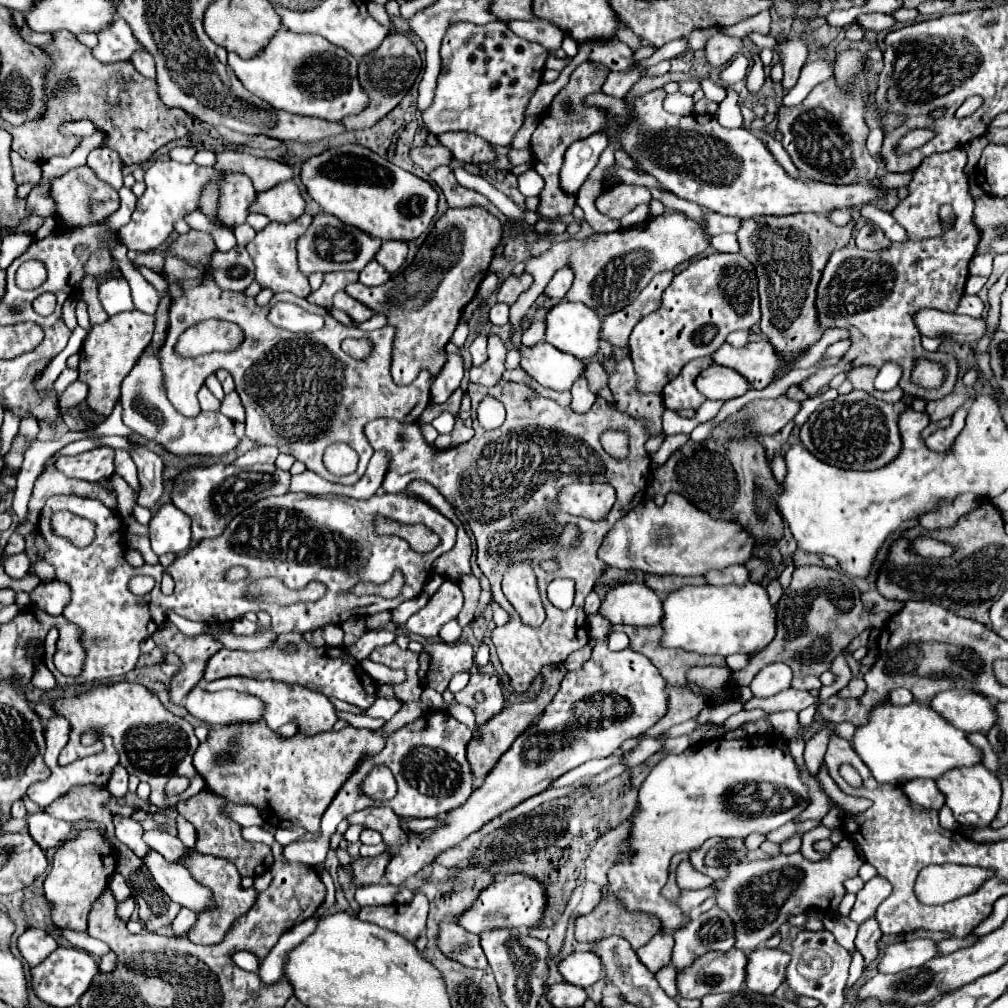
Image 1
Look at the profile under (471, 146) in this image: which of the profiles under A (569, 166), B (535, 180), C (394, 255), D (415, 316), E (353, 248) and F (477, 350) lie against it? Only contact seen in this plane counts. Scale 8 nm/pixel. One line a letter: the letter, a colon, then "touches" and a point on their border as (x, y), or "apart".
A: apart
B: apart
C: apart
D: apart
E: apart
F: apart

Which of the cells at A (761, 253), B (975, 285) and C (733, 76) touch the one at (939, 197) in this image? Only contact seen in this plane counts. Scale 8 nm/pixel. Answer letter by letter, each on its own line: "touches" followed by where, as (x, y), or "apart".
A: touches (816, 287)
B: touches (964, 284)
C: apart

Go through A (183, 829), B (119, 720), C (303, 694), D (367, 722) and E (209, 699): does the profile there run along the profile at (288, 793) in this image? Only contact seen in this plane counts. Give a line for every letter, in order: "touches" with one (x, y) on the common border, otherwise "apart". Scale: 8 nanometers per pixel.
A: apart
B: touches (196, 769)
C: touches (313, 734)
D: touches (364, 728)
E: touches (237, 722)

